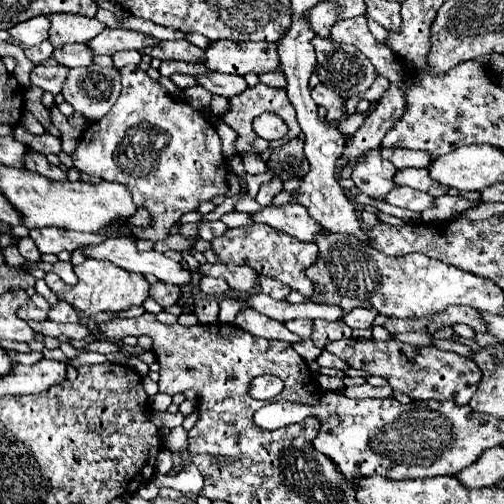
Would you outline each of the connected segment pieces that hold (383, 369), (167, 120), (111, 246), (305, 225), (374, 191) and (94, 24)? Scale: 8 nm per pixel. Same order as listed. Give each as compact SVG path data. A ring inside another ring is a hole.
M342 339L326 345L326 351L344 359L352 369L360 369L368 375L380 375L388 379L394 391L406 393L411 400L452 401L456 405L468 405L468 397L474 395L482 373L478 365L450 351L438 351L434 347L412 347L400 341L360 341L360 339Z
M128 65L120 69L122 73L122 93L118 97L118 103L104 115L104 119L96 123L88 123L80 145L72 153L74 167L90 177L100 177L104 181L114 181L132 193L132 199L136 207L148 209L152 223L144 227L134 227L132 235L136 239L150 239L160 241L168 237L170 227L188 211L196 211L202 201L212 201L216 195L226 195L226 175L228 165L222 155L222 141L212 127L212 123L206 117L200 117L200 113L188 105L186 101L172 99L164 87L160 87L158 81L150 79L146 71L142 71L138 65Z
M130 235L112 237L100 245L80 247L80 251L86 257L106 259L126 271L134 271L134 273L142 273L142 275L152 273L160 281L170 283L170 285L186 285L190 281L190 271L182 269L180 263L176 263L156 251L138 251L136 241Z
M286 203L280 207L264 207L256 213L250 215L254 223L264 223L270 225L276 231L288 233L292 237L296 237L298 241L312 241L314 233L320 231L320 223L316 223L308 211L302 205L296 203Z
M376 147L356 161L356 165L352 167L350 179L362 193L366 193L368 197L380 199L390 189L396 187L396 183L392 181L394 173L396 173L396 167L392 167L392 163L382 159L380 147Z
M50 15L50 29L48 39L56 49L60 49L66 43L86 43L92 37L96 37L102 29L106 29L98 19L94 17L82 17L82 15Z

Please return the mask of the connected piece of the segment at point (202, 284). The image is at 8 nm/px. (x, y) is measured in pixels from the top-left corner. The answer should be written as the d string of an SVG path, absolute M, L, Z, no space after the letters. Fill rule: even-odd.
M202 277L199 282L199 287L205 294L228 293L228 283L220 278Z

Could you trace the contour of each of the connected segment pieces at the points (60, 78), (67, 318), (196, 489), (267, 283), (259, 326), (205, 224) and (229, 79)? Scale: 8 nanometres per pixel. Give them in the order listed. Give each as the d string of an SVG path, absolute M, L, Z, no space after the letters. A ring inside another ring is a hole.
M42 63L42 65L32 67L32 71L30 71L30 83L36 85L36 87L40 87L46 93L58 95L60 89L62 89L62 85L64 85L66 75L68 75L68 67Z
M58 301L56 305L52 305L50 313L48 313L48 319L50 321L56 321L56 323L78 323L78 315L76 315L76 309L64 301Z
M190 463L180 471L180 475L176 475L176 477L152 477L152 483L156 487L172 487L172 489L178 489L182 495L196 497L204 485L204 479L202 479L198 467L194 463Z
M258 277L258 289L266 295L270 295L272 299L286 299L286 295L290 293L290 287L276 281L276 279L268 279L268 277Z
M242 309L238 311L236 315L236 321L234 321L236 327L252 333L252 335L258 335L258 337L264 337L264 339L280 339L280 341L288 341L288 343L296 343L300 341L298 335L294 335L292 331L288 331L284 327L284 323L280 321L274 321L254 309Z
M200 221L198 223L198 237L200 239L214 239L214 237L220 237L228 227L222 223L222 221Z
M206 73L206 75L198 75L196 77L198 85L202 85L204 89L208 89L210 93L222 95L222 97L232 97L242 93L248 85L244 81L244 77L240 75L224 75L224 73Z

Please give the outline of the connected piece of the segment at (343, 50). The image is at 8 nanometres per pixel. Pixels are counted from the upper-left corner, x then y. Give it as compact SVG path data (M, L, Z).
M314 37L312 47L318 59L318 77L326 87L332 87L340 95L350 93L350 97L354 97L372 85L374 67L356 47L322 37Z

